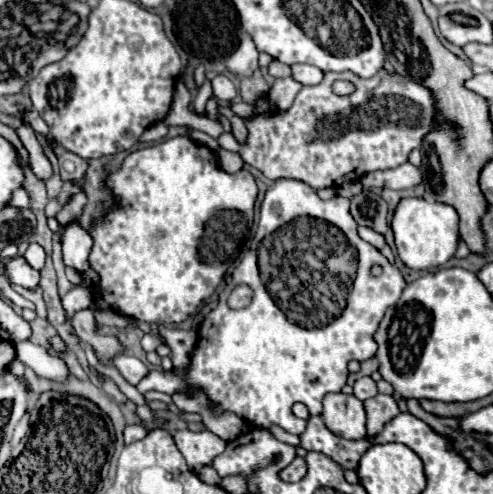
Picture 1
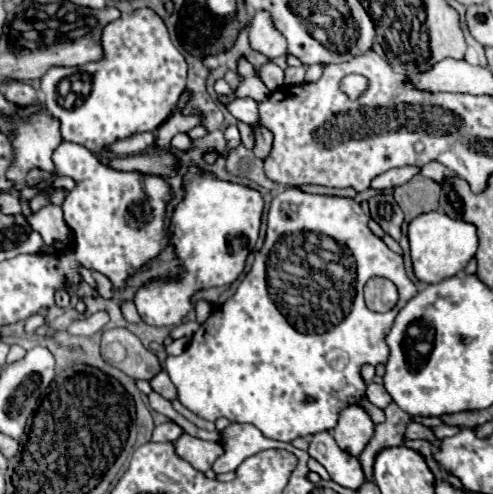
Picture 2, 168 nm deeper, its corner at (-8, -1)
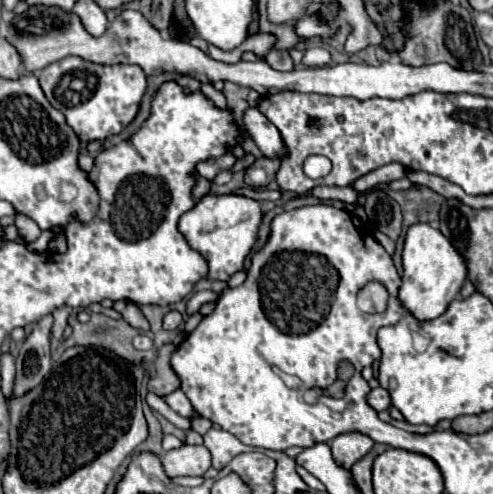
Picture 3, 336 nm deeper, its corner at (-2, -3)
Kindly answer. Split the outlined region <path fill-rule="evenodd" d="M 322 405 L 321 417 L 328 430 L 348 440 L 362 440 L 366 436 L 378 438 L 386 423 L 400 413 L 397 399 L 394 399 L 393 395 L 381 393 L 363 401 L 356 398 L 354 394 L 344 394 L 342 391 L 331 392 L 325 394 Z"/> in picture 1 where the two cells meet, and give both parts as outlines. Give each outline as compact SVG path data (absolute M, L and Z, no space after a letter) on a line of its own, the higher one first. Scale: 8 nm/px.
M331 392L322 401L321 417L330 432L348 440L362 440L367 435L364 401L354 394Z
M379 393L368 398L364 401L364 407L367 418L367 435L374 438L378 438L386 423L400 413L397 399L388 394Z

